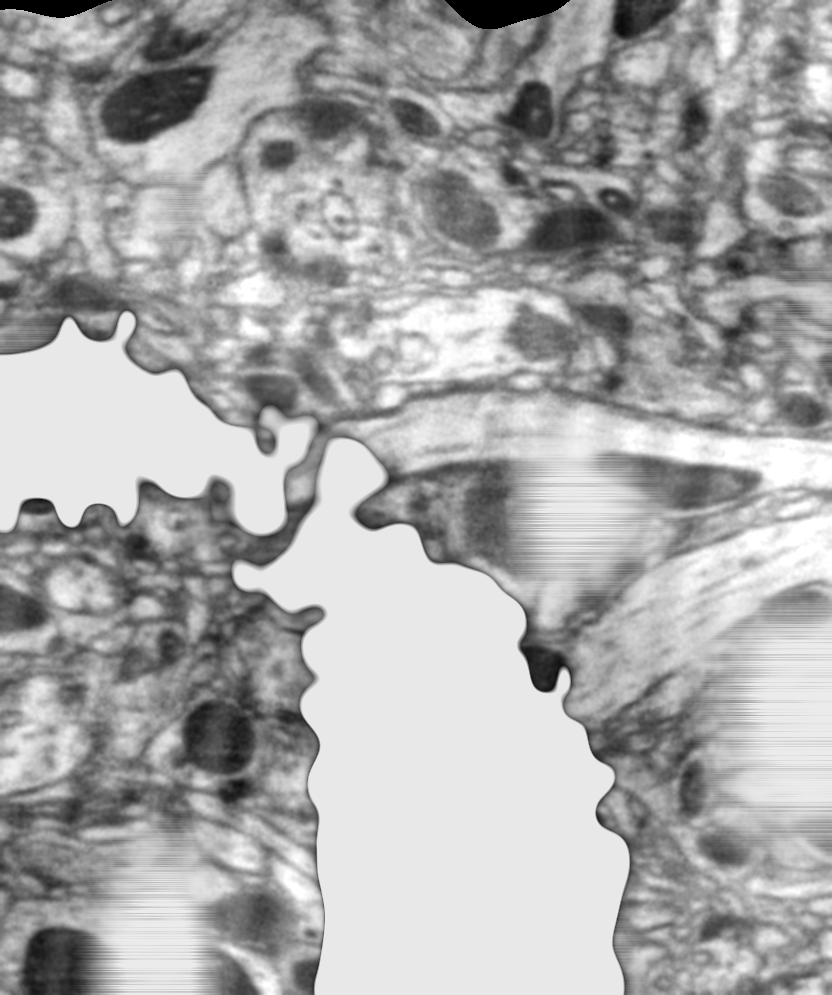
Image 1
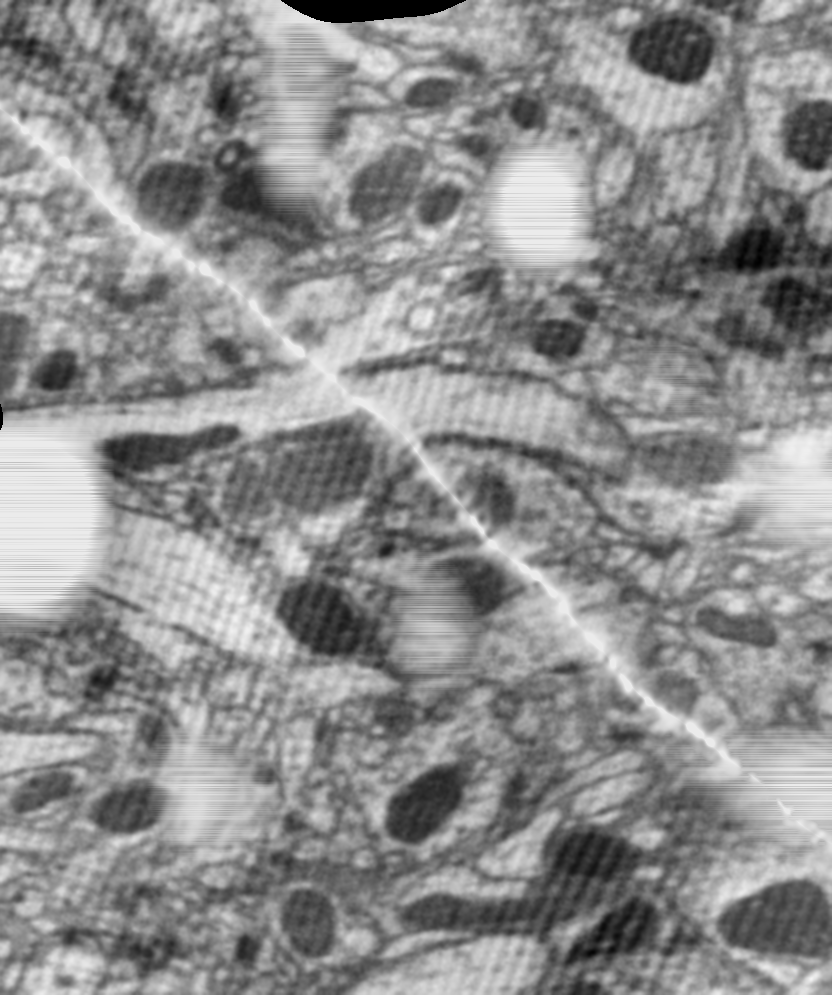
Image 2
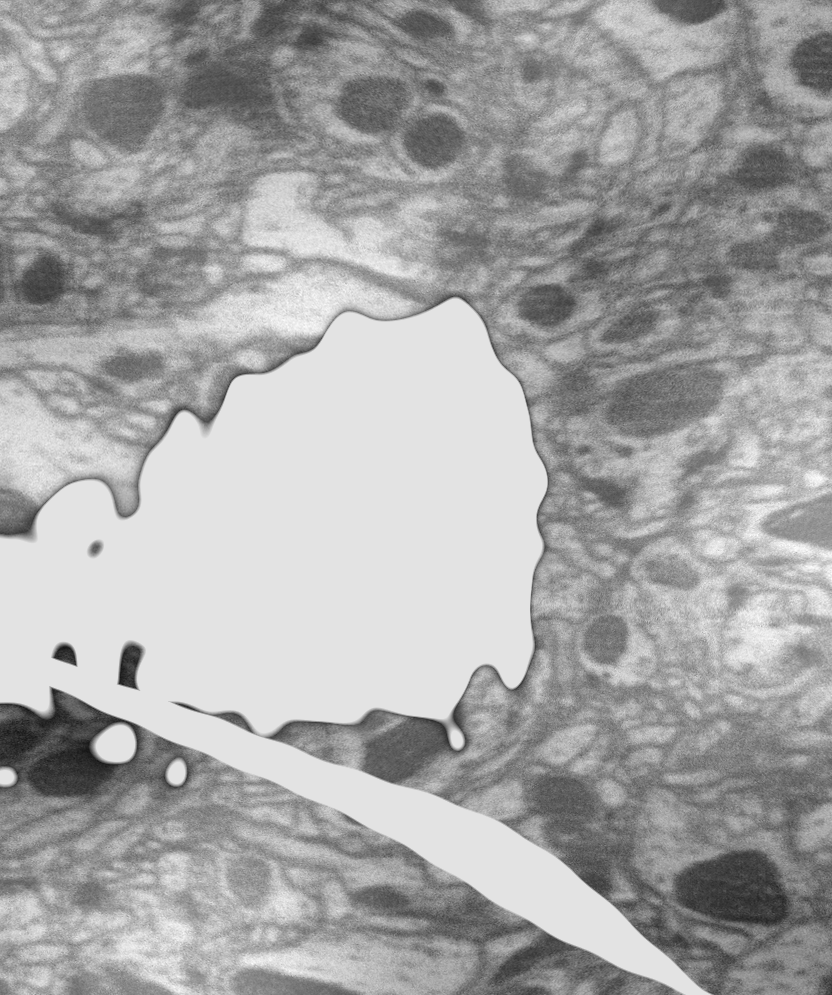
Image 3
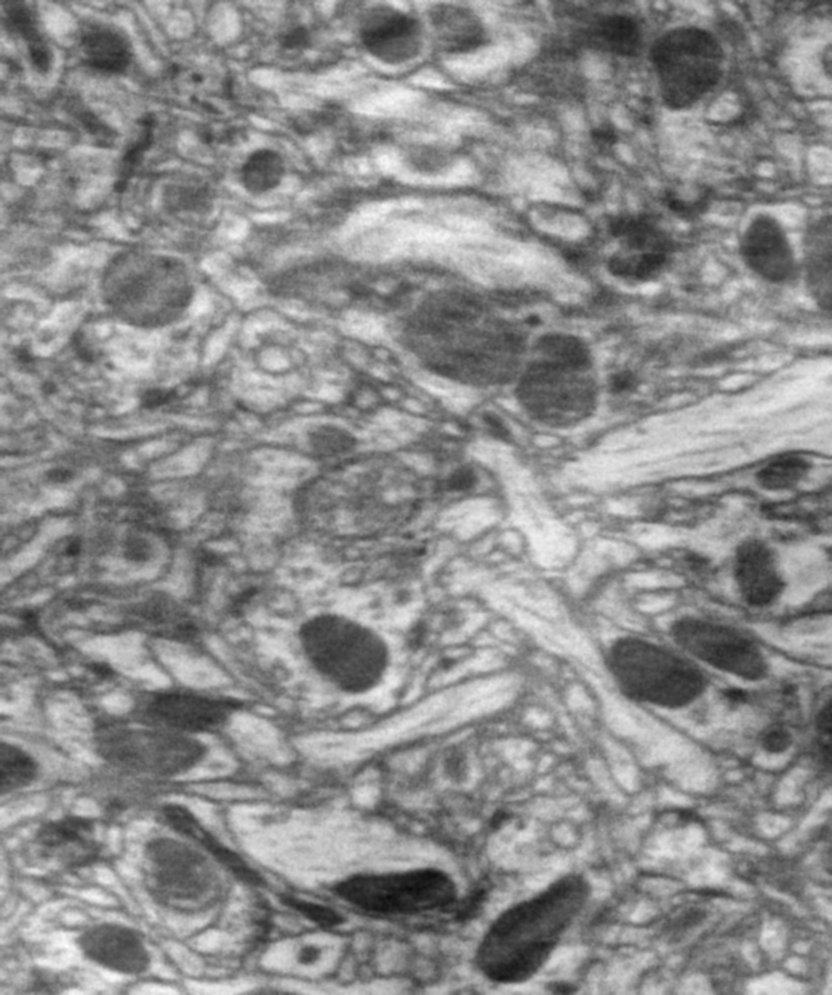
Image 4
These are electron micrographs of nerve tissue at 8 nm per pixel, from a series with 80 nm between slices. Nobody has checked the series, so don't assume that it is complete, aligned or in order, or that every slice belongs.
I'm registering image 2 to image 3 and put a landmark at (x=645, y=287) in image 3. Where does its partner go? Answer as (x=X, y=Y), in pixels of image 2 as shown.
(x=642, y=342)

